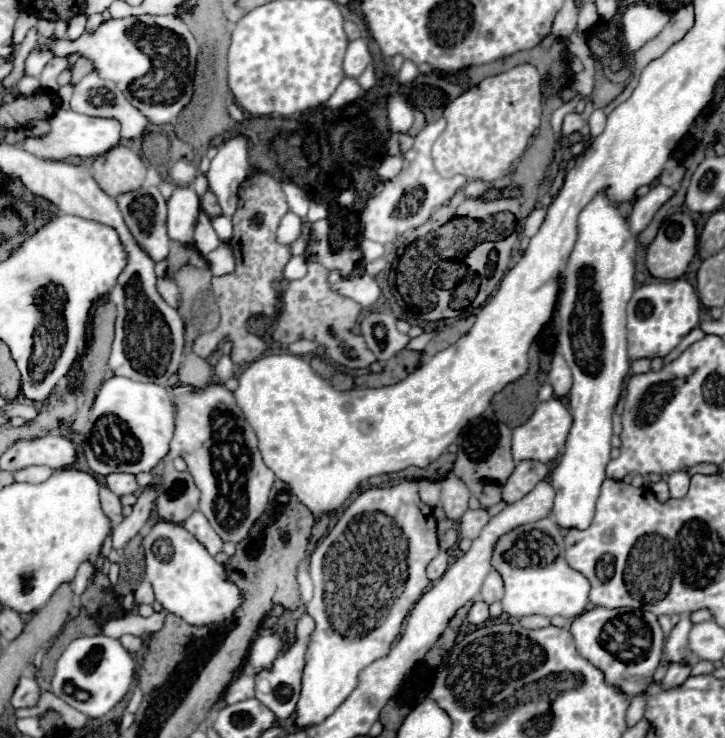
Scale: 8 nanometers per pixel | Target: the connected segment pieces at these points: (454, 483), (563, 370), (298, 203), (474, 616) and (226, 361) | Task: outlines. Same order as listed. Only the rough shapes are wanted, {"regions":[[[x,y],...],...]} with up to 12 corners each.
{"regions":[[[455,474],[441,482],[441,506],[449,520],[467,512],[469,488]],[[561,354],[553,356],[549,384],[555,396],[571,390],[571,370]],[[293,182],[283,190],[291,212],[305,218],[309,208],[307,194]],[[475,598],[467,622],[481,626],[489,620],[487,604]],[[221,356],[215,364],[215,378],[227,382],[235,364],[231,356]]]}

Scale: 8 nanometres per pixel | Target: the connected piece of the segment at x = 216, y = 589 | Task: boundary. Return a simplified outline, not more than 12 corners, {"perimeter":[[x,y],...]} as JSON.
{"perimeter":[[181,524],[143,534],[155,600],[193,626],[233,616],[239,588]]}

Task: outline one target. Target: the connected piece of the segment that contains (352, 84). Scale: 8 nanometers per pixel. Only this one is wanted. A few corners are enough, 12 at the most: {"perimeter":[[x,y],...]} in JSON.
{"perimeter":[[345,78],[325,102],[337,110],[361,96],[357,80]]}

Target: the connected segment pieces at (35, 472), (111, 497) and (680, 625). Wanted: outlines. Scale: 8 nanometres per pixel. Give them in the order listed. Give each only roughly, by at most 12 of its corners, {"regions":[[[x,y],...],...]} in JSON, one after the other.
{"regions":[[[27,466],[13,474],[15,482],[45,482],[51,468]],[[101,486],[101,506],[113,524],[123,522],[123,504]],[[689,614],[665,636],[661,664],[691,664]]]}

